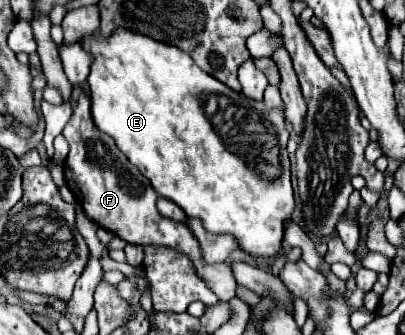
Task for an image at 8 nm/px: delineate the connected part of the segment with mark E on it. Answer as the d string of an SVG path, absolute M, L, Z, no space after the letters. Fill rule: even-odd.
M114 29L110 37L94 31L84 35L80 45L92 55L88 85L94 125L116 141L118 149L142 171L154 191L182 207L188 217L202 219L208 231L234 235L240 249L256 257L278 253L284 235L282 225L294 209L286 153L288 129L282 113L270 113L262 101L250 101L242 93L220 85L186 51L152 37L128 29Z

